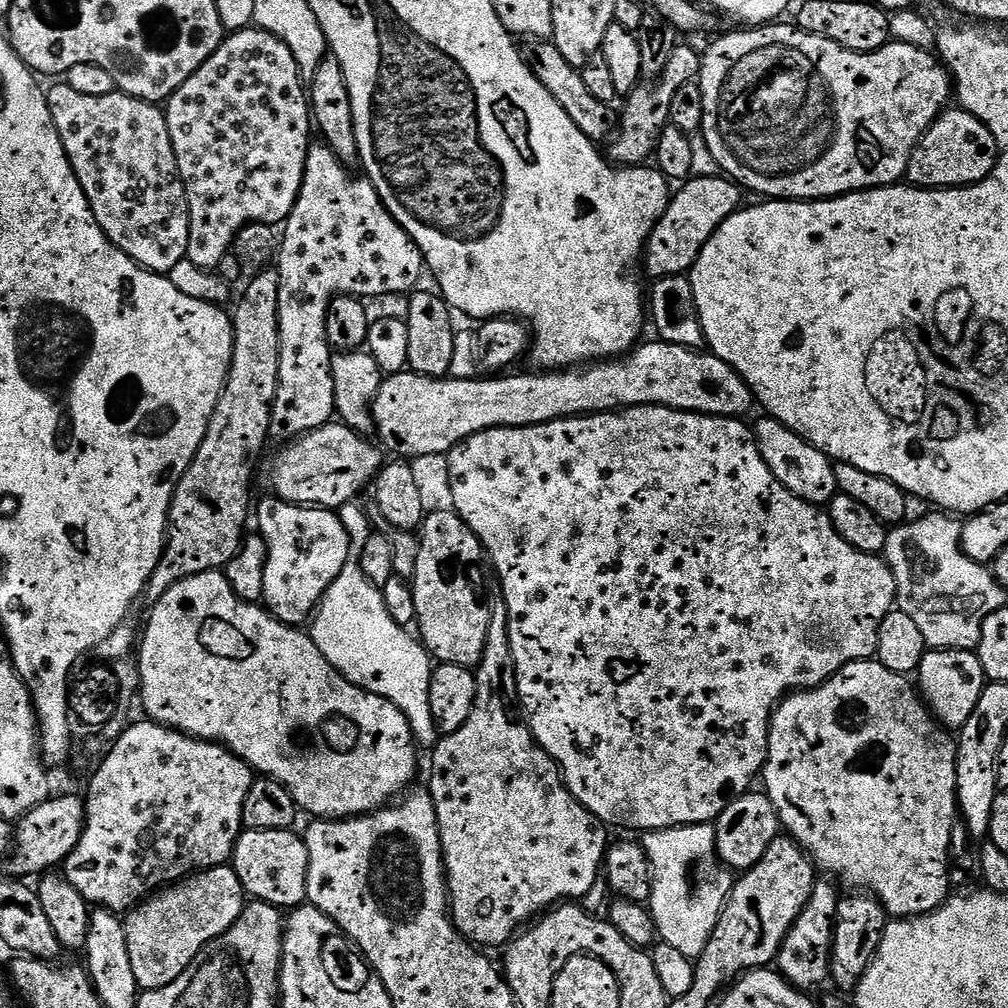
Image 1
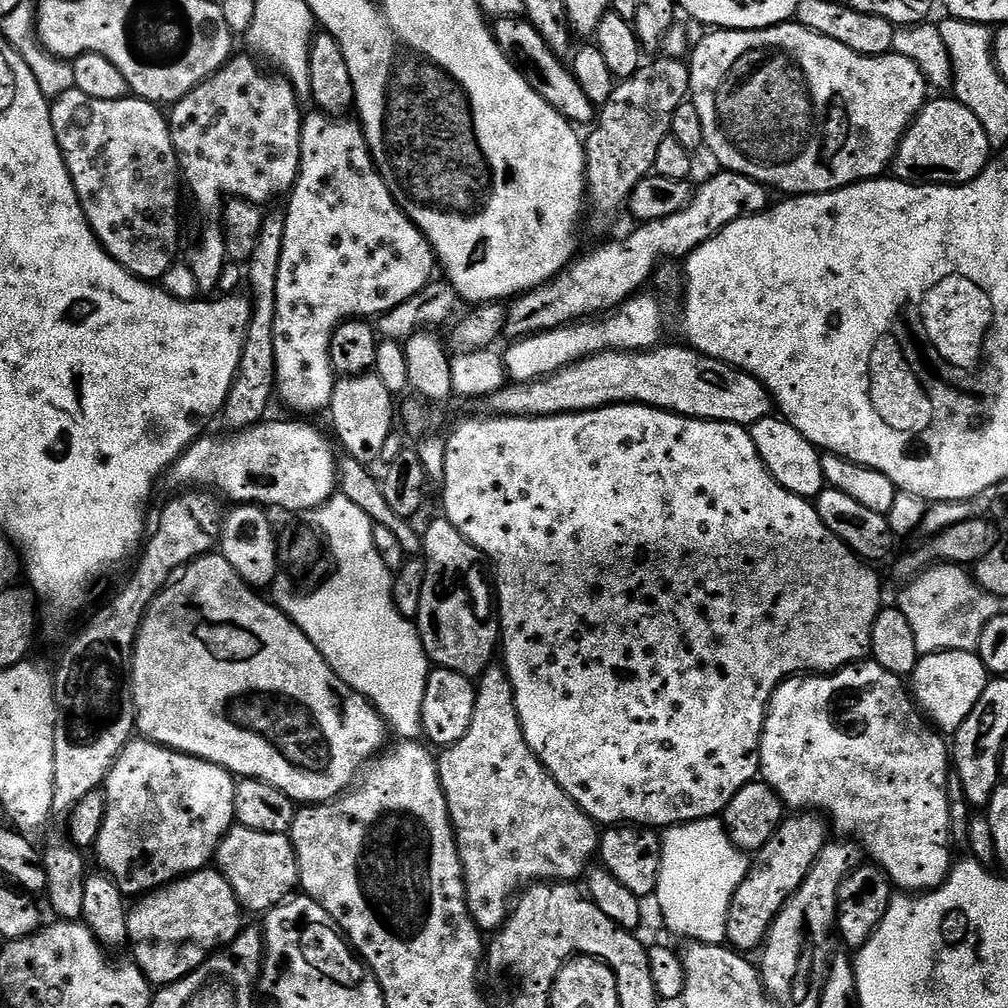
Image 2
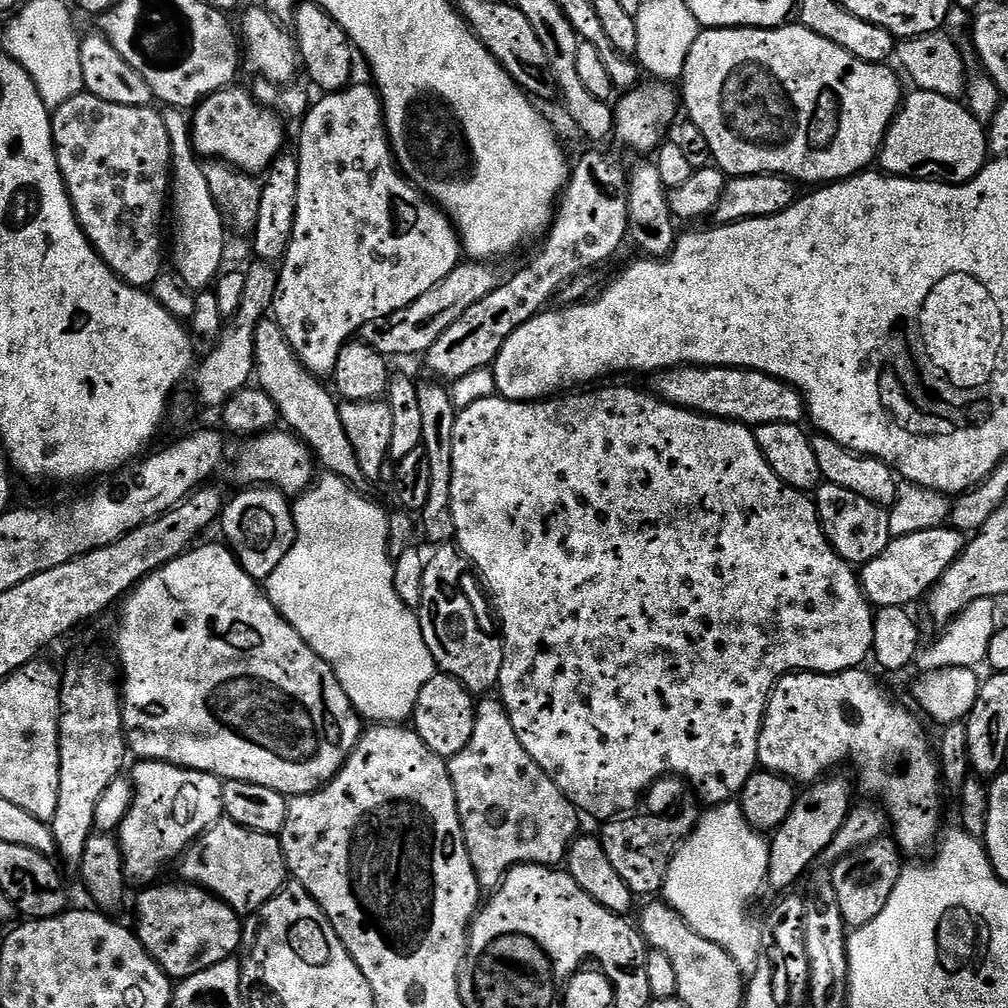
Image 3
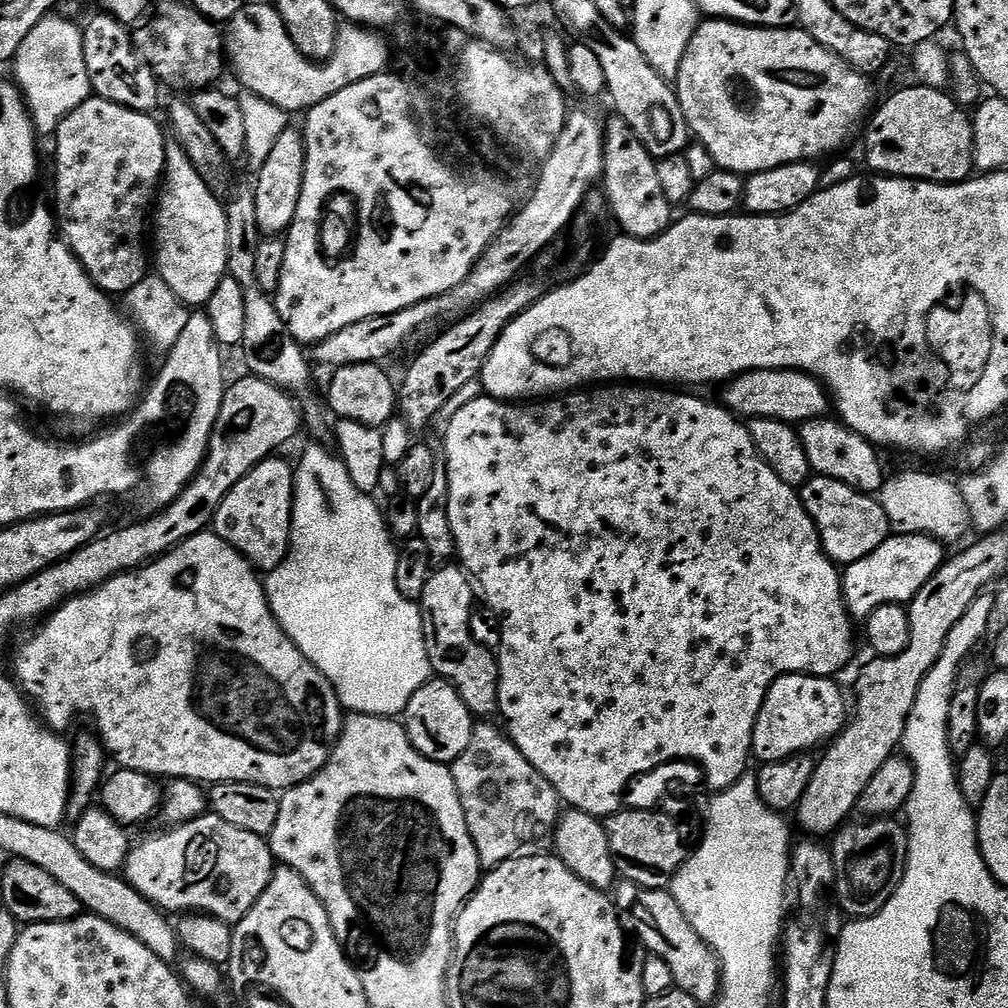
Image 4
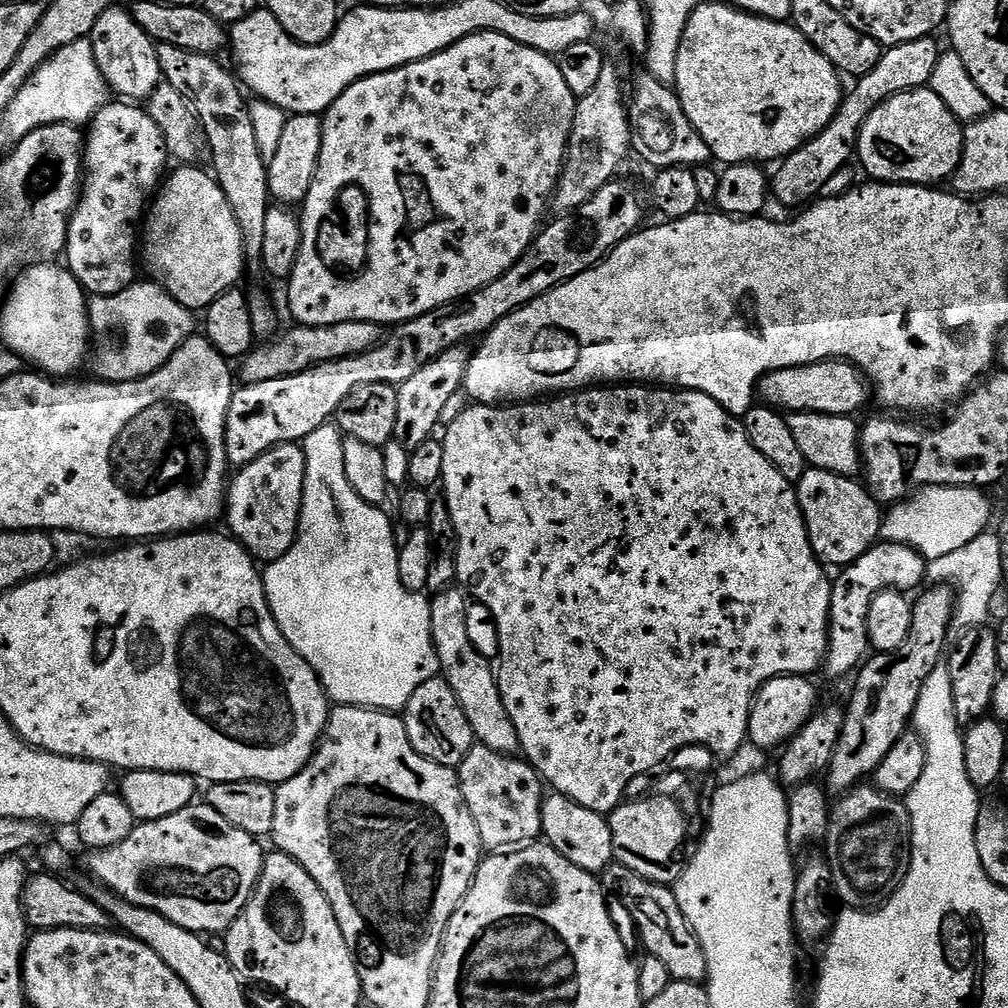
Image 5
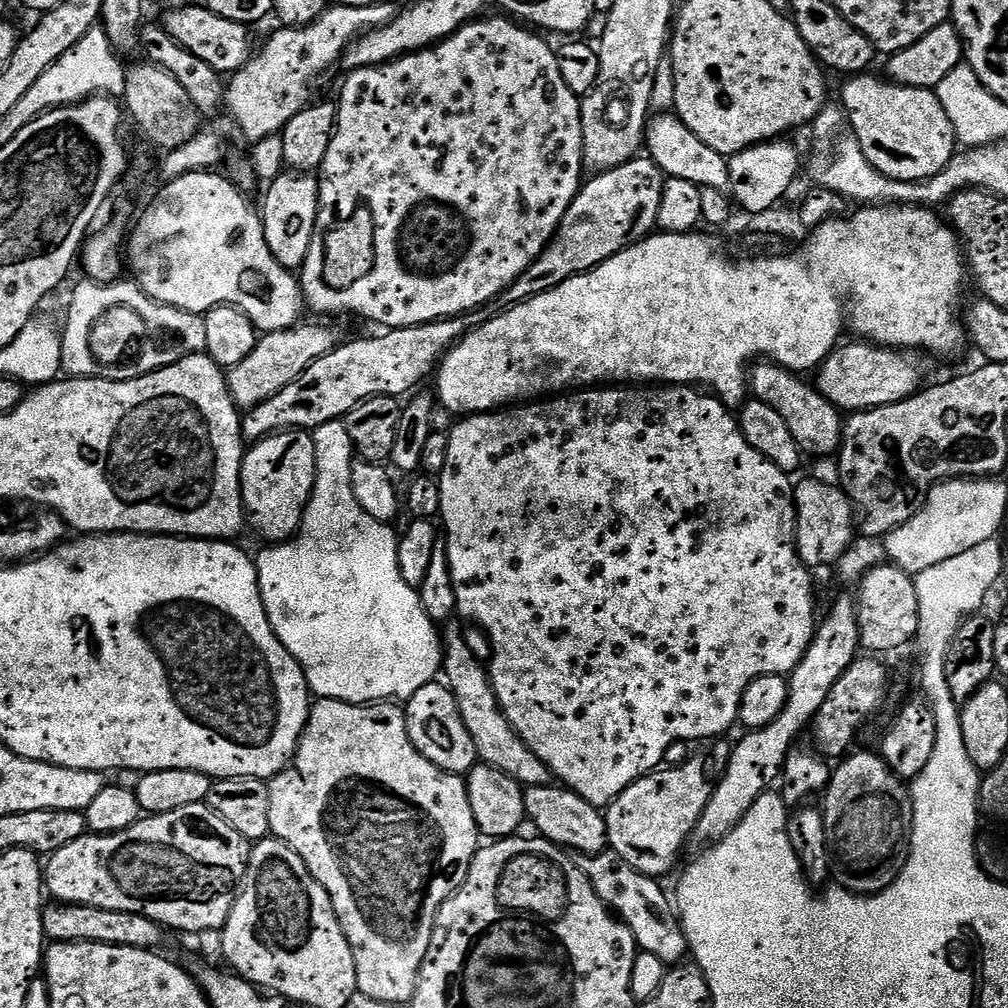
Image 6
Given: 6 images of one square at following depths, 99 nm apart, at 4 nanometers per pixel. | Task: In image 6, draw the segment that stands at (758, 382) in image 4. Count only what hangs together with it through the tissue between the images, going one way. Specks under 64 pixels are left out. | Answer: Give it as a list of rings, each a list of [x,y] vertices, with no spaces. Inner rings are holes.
[[[871,342],[841,343],[815,373],[814,387],[838,410],[851,414],[902,402],[921,391],[920,360],[915,351],[877,346]]]

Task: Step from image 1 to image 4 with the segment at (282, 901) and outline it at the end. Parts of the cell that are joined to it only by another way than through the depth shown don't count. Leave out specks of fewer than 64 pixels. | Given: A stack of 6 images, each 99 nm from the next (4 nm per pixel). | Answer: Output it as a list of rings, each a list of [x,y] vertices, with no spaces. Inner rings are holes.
[[[215,814],[199,816],[179,826],[169,827],[161,836],[152,836],[128,853],[128,862],[122,872],[129,884],[133,884],[151,904],[165,913],[203,914],[227,922],[241,920],[258,902],[258,898],[270,886],[274,871],[271,843],[250,830],[238,830],[230,822],[222,822]]]

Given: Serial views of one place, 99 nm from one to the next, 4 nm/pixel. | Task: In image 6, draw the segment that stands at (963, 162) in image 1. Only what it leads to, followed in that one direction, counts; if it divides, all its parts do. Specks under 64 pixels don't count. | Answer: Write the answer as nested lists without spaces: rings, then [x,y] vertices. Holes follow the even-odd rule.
[[[857,74],[843,81],[845,84],[840,96],[844,99],[842,108],[846,113],[851,135],[862,146],[862,154],[866,154],[870,166],[886,174],[886,178],[910,183],[928,181],[932,176],[939,174],[958,152],[954,126],[950,126],[950,118],[946,118],[942,102],[931,88],[902,88],[899,84],[884,78],[879,80],[872,75]]]

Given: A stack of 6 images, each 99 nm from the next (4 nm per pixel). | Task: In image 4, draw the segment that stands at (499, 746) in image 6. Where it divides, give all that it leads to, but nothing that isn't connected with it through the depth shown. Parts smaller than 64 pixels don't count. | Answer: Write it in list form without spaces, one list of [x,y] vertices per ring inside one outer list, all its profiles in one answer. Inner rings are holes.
[[[440,566],[433,571],[432,576],[426,582],[426,590],[422,594],[422,598],[418,602],[420,605],[421,612],[424,613],[424,637],[426,638],[426,650],[428,651],[428,657],[432,663],[432,671],[437,677],[441,680],[447,680],[448,683],[455,686],[458,690],[458,694],[462,698],[462,702],[466,702],[466,706],[470,711],[472,711],[473,717],[476,718],[492,718],[492,715],[495,717],[497,715],[499,706],[500,706],[500,662],[495,651],[492,652],[484,644],[479,644],[476,641],[476,636],[472,633],[472,588],[474,592],[474,584],[470,579],[467,572],[464,571],[463,567],[455,566]]]

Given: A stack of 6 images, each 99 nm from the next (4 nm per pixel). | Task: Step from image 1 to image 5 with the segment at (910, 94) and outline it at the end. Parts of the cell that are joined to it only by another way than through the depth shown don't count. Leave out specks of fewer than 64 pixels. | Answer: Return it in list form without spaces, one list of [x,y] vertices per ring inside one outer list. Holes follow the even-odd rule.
[[[731,3],[701,4],[690,14],[690,18],[684,24],[684,32],[680,36],[678,46],[678,58],[676,59],[676,78],[674,91],[680,99],[680,106],[686,118],[692,123],[692,129],[706,142],[709,153],[721,160],[721,165],[756,164],[764,162],[760,160],[773,160],[779,162],[790,153],[796,152],[808,140],[817,136],[823,128],[834,118],[834,114],[840,109],[842,99],[842,87],[840,88],[841,73],[825,58],[810,41],[805,38],[790,22],[779,20],[766,20],[763,16],[752,16],[748,12],[742,12],[739,8],[733,8]]]

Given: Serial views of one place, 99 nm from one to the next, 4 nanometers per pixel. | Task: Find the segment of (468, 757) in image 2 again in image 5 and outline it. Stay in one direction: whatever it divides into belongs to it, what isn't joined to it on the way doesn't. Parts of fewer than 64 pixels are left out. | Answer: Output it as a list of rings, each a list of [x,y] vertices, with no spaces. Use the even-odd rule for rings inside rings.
[[[473,746],[458,765],[460,793],[478,826],[480,843],[488,850],[512,850],[541,835],[542,777],[527,759],[504,756],[483,746]]]

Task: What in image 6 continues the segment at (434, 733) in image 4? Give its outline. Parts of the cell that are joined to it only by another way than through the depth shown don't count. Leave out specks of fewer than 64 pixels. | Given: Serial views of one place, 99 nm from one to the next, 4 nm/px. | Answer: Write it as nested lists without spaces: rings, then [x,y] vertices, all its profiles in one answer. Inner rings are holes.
[[[433,682],[422,686],[422,690],[406,702],[404,717],[410,742],[426,759],[434,762],[434,766],[453,774],[467,774],[476,767],[478,757],[474,738],[470,738],[470,730],[466,730],[466,722],[462,722],[462,714],[458,714],[458,702],[447,683]]]

